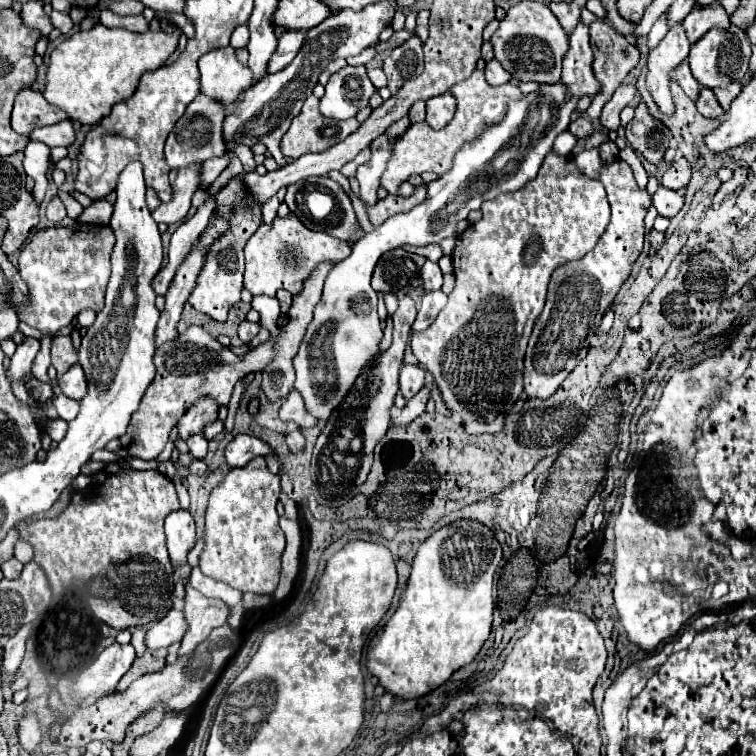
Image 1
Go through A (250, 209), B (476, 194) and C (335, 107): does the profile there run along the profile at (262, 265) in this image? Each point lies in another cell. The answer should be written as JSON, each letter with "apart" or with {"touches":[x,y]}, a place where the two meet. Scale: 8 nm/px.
{"A":{"touches":[244,256]},"B":{"touches":[346,256]},"C":"apart"}

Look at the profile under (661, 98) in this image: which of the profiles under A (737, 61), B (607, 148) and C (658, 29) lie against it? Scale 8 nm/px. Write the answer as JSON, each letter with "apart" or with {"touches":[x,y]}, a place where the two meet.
{"A":{"touches":[689,50]},"B":"apart","C":{"touches":[661,39]}}

